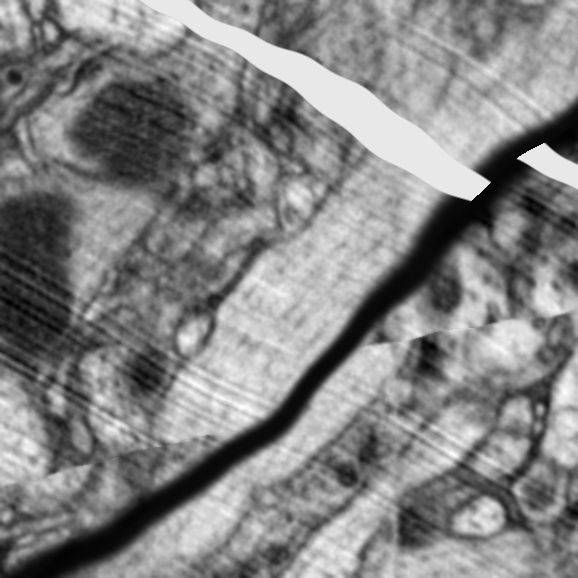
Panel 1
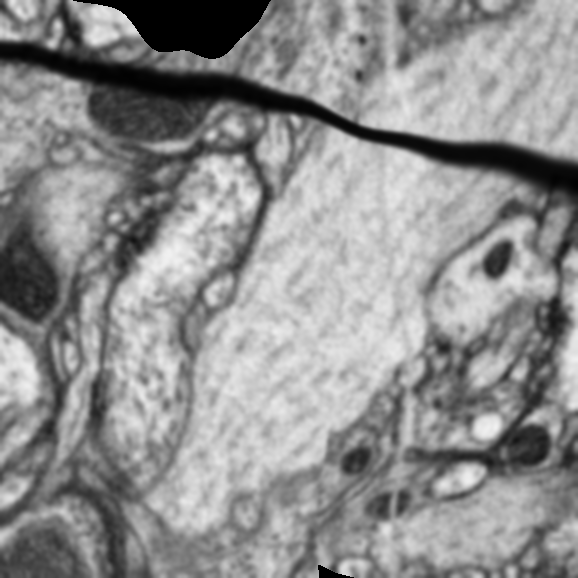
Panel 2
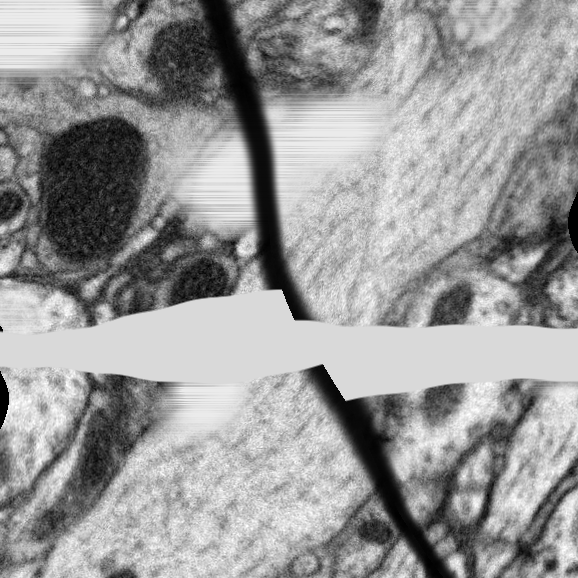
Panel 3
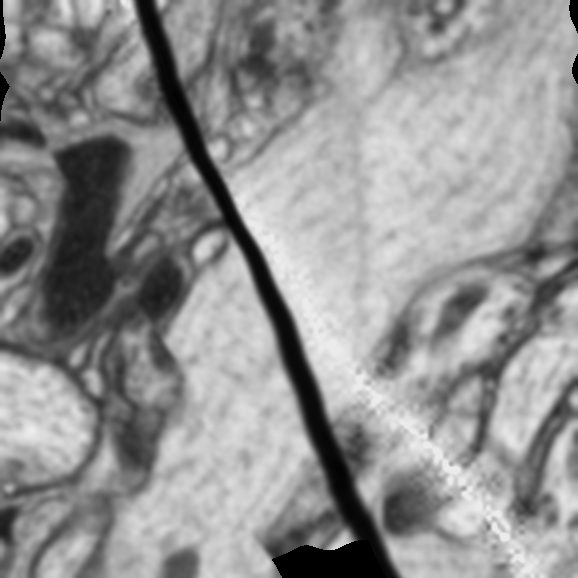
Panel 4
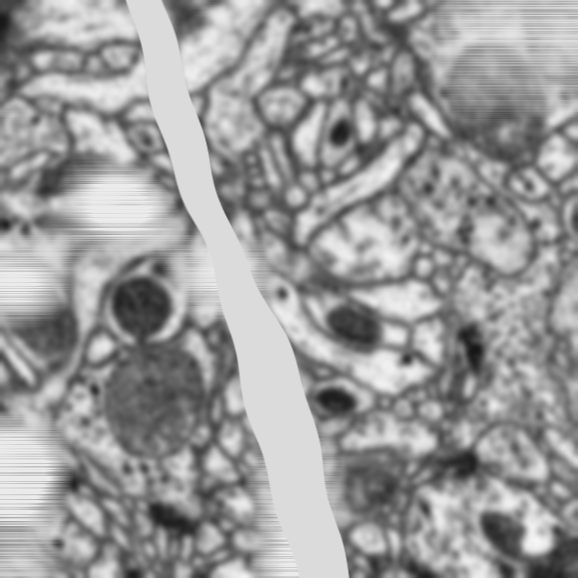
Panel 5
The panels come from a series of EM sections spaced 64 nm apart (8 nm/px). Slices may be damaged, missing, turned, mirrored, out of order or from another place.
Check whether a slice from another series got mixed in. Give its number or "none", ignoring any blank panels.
5

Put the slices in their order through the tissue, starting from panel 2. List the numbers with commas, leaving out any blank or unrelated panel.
2, 1, 4, 3

